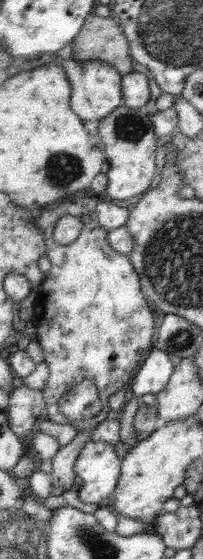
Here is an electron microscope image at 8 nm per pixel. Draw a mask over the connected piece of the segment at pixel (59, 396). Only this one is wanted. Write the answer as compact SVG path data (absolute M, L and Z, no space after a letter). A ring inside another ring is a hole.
M79 194L70 196L62 202L43 210L38 218L38 226L45 232L46 241L49 244L47 255L52 260L54 267L52 273L46 277L46 281L38 290L39 298L36 300L36 317L34 325L37 327L38 341L44 349L45 362L50 365L51 377L45 388L45 401L47 402L47 416L49 419L60 424L76 425L79 430L96 427L97 421L104 422L106 413L110 412L110 397L118 393L123 387L126 388L128 381L134 379L134 373L140 371L140 365L144 365L148 355L154 347L156 327L158 321L154 317L154 311L148 305L148 299L142 291L142 281L133 260L127 255L114 249L110 243L109 232L101 225L97 211L101 198ZM63 215L75 215L82 217L84 228L79 238L71 244L61 245L54 240L56 223ZM92 379L100 390L100 396L104 403L104 409L97 420L84 423L83 421L72 421L66 417L60 409L60 401L65 399L68 391L72 391L78 383Z

